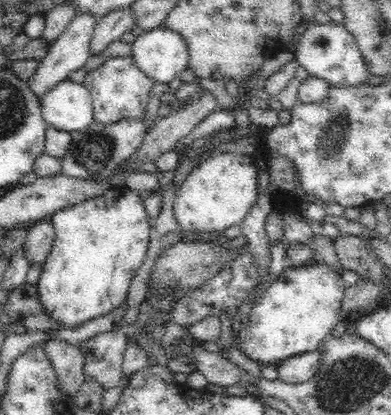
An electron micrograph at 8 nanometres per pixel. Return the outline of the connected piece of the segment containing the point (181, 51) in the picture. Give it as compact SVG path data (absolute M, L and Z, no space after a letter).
M164 26L136 33L131 47L136 66L154 84L168 84L187 69L186 40Z

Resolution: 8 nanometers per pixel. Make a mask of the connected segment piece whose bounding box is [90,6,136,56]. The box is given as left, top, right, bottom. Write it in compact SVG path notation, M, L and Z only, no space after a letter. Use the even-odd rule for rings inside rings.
M129 6L114 9L104 16L97 17L94 32L90 38L90 56L101 54L110 42L120 39L124 32L132 30L134 22L136 22L136 13Z

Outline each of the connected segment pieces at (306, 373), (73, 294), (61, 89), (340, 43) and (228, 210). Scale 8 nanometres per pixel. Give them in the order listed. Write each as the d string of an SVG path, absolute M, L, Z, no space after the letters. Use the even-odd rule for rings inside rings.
M322 348L312 352L304 352L298 356L288 358L277 366L278 380L286 384L301 384L312 379L321 364Z
M122 186L106 190L96 198L61 208L48 217L54 225L54 244L42 264L42 272L35 285L40 305L46 309L53 322L59 322L61 328L78 328L98 316L112 312L126 301L130 282L144 262L150 236L154 233L143 199L142 194Z
M61 80L40 99L45 122L57 130L72 134L94 121L91 94L83 83Z
M330 20L325 24L309 22L295 48L295 59L310 76L326 80L332 86L360 86L365 84L368 74L366 61L358 49L354 35L341 23Z
M214 153L204 161L198 161L176 191L174 199L174 216L181 230L223 233L241 223L259 195L258 169L255 155L249 154Z

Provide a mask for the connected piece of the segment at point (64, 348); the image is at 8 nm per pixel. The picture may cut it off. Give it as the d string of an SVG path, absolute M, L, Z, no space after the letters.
M47 341L42 344L57 375L58 384L74 397L82 388L84 380L84 356L78 346L68 342Z

